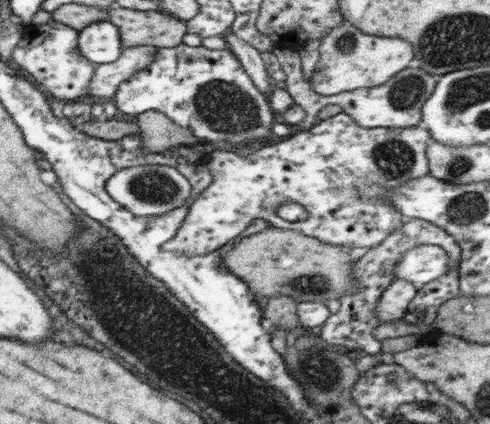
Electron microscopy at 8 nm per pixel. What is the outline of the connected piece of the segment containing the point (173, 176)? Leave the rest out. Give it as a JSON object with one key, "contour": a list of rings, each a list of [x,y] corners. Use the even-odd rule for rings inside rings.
{"contour":[[[142,163],[120,168],[107,181],[107,193],[135,215],[163,214],[187,203],[191,195],[189,180],[178,170],[166,165]]]}

